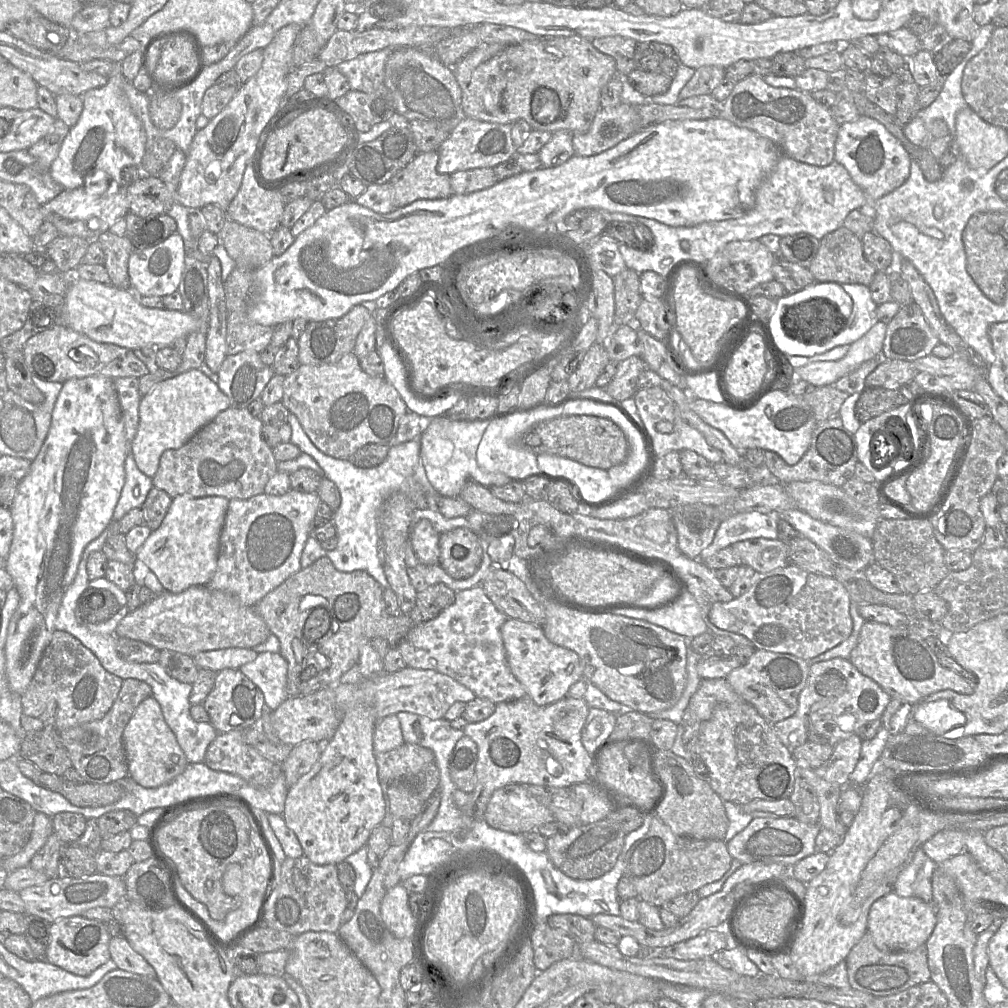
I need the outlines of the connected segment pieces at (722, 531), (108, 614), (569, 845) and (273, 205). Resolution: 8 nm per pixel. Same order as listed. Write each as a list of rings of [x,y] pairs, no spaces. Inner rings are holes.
[[[757,511],[735,513],[724,518],[713,541],[700,553],[699,559],[704,561],[719,550],[739,541],[751,538],[777,539],[777,523],[776,515]]]
[[[105,576],[89,581],[88,588],[78,600],[77,622],[86,626],[86,623],[96,624],[107,621],[125,606],[126,602],[126,593]]]
[[[603,819],[592,824],[570,827],[566,834],[547,838],[546,853],[554,866],[568,877],[576,880],[595,879],[614,867],[626,835],[618,824]]]
[[[250,161],[239,191],[226,210],[226,216],[241,225],[270,235],[281,225],[285,206],[279,191],[267,190],[259,183]]]

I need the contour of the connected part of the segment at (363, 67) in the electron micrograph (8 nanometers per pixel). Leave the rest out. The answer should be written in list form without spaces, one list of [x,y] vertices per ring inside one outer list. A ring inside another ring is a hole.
[[[393,49],[368,52],[336,66],[346,76],[350,89],[373,93],[384,84],[385,64]]]

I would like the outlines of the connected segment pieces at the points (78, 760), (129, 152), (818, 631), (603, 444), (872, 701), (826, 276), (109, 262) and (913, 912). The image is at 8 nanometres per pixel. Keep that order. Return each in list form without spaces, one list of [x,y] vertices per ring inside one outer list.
[[[133,678],[125,679],[122,681],[117,698],[103,718],[59,732],[72,767],[87,783],[106,784],[129,775],[122,742],[123,731],[137,706],[150,696],[152,689],[146,682]]]
[[[120,65],[120,70],[118,67],[117,70],[113,71],[113,73],[108,76],[108,82],[106,85],[99,87],[99,88],[90,89],[83,94],[83,96],[82,96],[83,111],[81,113],[80,119],[76,123],[75,126],[70,128],[69,133],[67,134],[66,138],[64,139],[64,141],[62,143],[62,146],[60,148],[58,156],[52,162],[51,167],[50,167],[50,174],[51,174],[52,178],[57,183],[59,183],[64,189],[76,189],[76,188],[83,187],[84,183],[87,181],[87,178],[91,177],[97,171],[103,171],[103,172],[107,173],[108,175],[110,175],[110,177],[115,182],[117,182],[121,186],[121,188],[126,187],[126,186],[124,186],[123,180],[122,180],[123,169],[128,166],[136,166],[136,167],[140,166],[143,156],[145,154],[145,150],[146,150],[147,136],[146,136],[146,132],[143,128],[141,121],[137,118],[135,113],[132,111],[130,104],[128,102],[128,99],[124,93],[124,90],[123,90],[124,82],[125,82],[125,77],[121,72],[121,65]]]
[[[788,564],[770,572],[757,573],[751,587],[729,602],[715,602],[709,619],[718,628],[738,633],[748,638],[756,650],[787,653],[810,660],[845,641],[852,633],[850,615],[852,600],[846,588],[834,577],[827,577]]]
[[[584,398],[563,405],[562,416],[539,422],[524,433],[524,443],[537,455],[540,474],[569,481],[589,502],[610,500],[616,488],[607,470],[628,457],[630,445],[624,432],[633,425],[614,406]]]
[[[832,658],[811,664],[795,713],[807,729],[807,740],[835,746],[865,724],[881,718],[892,698],[874,680],[862,674],[850,660]]]
[[[845,227],[825,235],[809,268],[816,282],[832,282],[837,284],[862,284],[869,286],[876,268],[870,264],[863,252],[862,240]]]
[[[111,231],[97,238],[104,254],[104,266],[109,274],[111,284],[120,289],[131,290],[131,280],[128,273],[129,257],[134,250],[126,236],[117,236]]]
[[[894,891],[876,900],[869,911],[867,931],[884,951],[914,951],[925,944],[937,922],[936,908],[916,897],[901,897]]]

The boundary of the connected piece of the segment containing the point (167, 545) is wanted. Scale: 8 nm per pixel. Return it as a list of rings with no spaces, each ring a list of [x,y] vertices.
[[[180,495],[171,505],[160,525],[152,531],[135,557],[152,571],[164,591],[181,593],[191,586],[207,585],[217,568],[220,534],[229,500],[222,496],[194,498]]]

